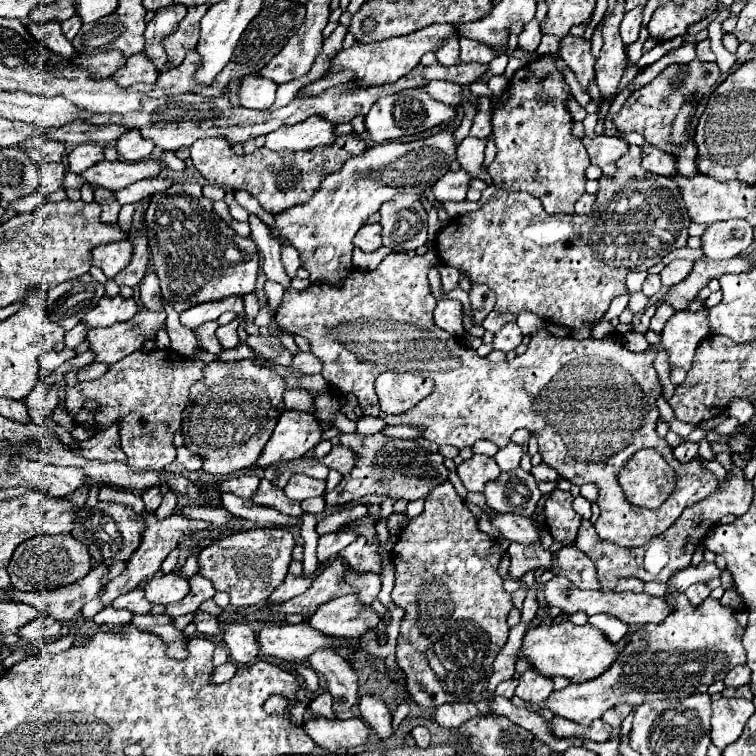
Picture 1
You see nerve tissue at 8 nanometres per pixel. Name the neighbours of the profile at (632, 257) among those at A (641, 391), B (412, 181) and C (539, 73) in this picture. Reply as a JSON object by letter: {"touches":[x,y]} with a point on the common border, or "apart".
{"A":{"touches":[436,251]},"B":"apart","C":{"touches":[529,194]}}

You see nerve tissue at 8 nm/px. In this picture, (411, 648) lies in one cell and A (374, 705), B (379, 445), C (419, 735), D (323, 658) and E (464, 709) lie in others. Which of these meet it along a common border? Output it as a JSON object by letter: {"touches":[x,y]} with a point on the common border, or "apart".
{"A":"apart","B":{"touches":[435,486]},"C":"apart","D":"apart","E":{"touches":[454,702]}}

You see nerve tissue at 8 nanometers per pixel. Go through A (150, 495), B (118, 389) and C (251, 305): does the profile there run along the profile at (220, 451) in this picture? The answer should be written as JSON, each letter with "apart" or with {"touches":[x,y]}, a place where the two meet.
{"A":"apart","B":{"touches":[189,397]},"C":"apart"}

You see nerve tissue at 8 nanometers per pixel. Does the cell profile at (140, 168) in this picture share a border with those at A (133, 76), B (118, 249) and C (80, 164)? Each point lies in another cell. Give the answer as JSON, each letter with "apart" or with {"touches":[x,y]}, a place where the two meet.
{"A":"apart","B":"apart","C":{"touches":[93,164]}}

